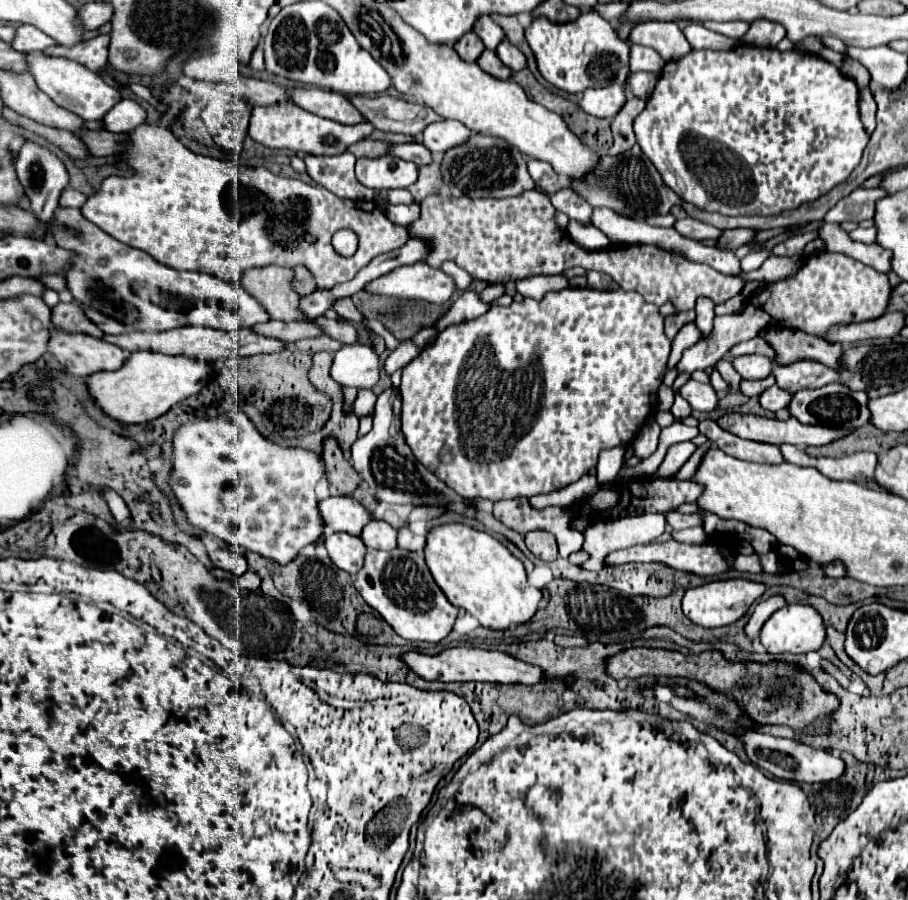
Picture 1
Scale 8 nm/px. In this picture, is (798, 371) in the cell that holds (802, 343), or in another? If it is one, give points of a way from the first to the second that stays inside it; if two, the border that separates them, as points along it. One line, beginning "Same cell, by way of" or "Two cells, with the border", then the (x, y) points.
Two cells, with the border (775, 364), (784, 366), (801, 360), (815, 360), (815, 362), (820, 362), (825, 366), (829, 366), (829, 368), (834, 368), (835, 370), (840, 371)

